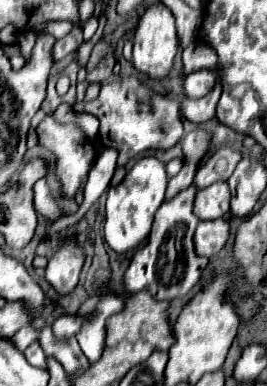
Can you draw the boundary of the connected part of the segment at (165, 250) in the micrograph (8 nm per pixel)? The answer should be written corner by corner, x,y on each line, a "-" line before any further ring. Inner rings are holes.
188,186
180,194
176,194
170,202
164,202
154,218
152,232
148,242
134,254
128,270
124,272
124,286
128,292
150,292
156,300
172,302
176,298
184,298
200,280
204,270
204,258
190,250
194,230
198,226
198,218
192,212
192,202
196,196
196,188

